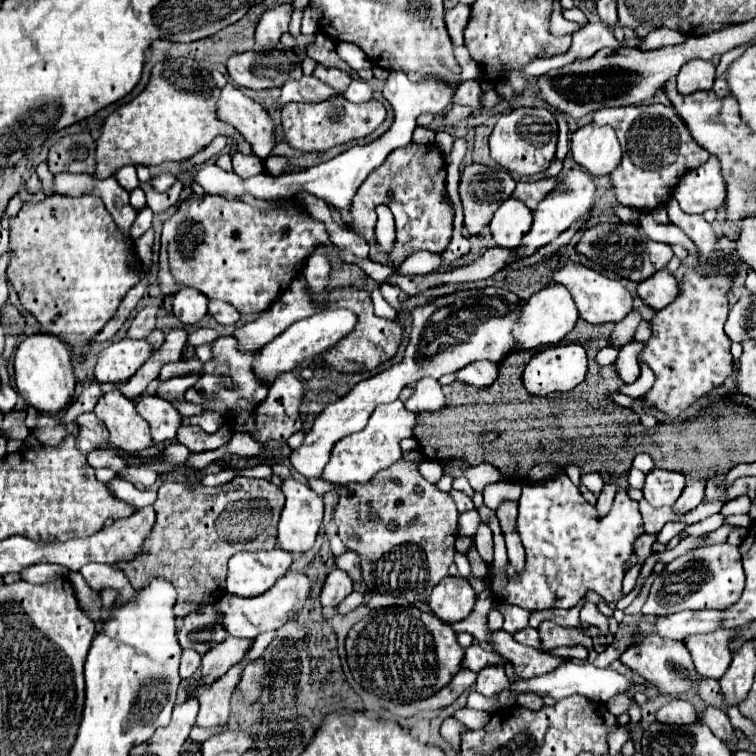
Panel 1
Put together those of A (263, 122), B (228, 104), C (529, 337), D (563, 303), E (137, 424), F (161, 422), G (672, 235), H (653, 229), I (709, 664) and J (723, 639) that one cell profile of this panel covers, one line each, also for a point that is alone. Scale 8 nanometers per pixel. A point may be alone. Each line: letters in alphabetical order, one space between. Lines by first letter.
A B
C D
E
F
G H
I J

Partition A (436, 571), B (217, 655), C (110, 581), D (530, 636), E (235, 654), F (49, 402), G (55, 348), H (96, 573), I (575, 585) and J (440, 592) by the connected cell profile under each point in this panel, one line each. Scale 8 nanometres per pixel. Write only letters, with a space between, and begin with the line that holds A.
A
B E
C H
D
F G
I
J

